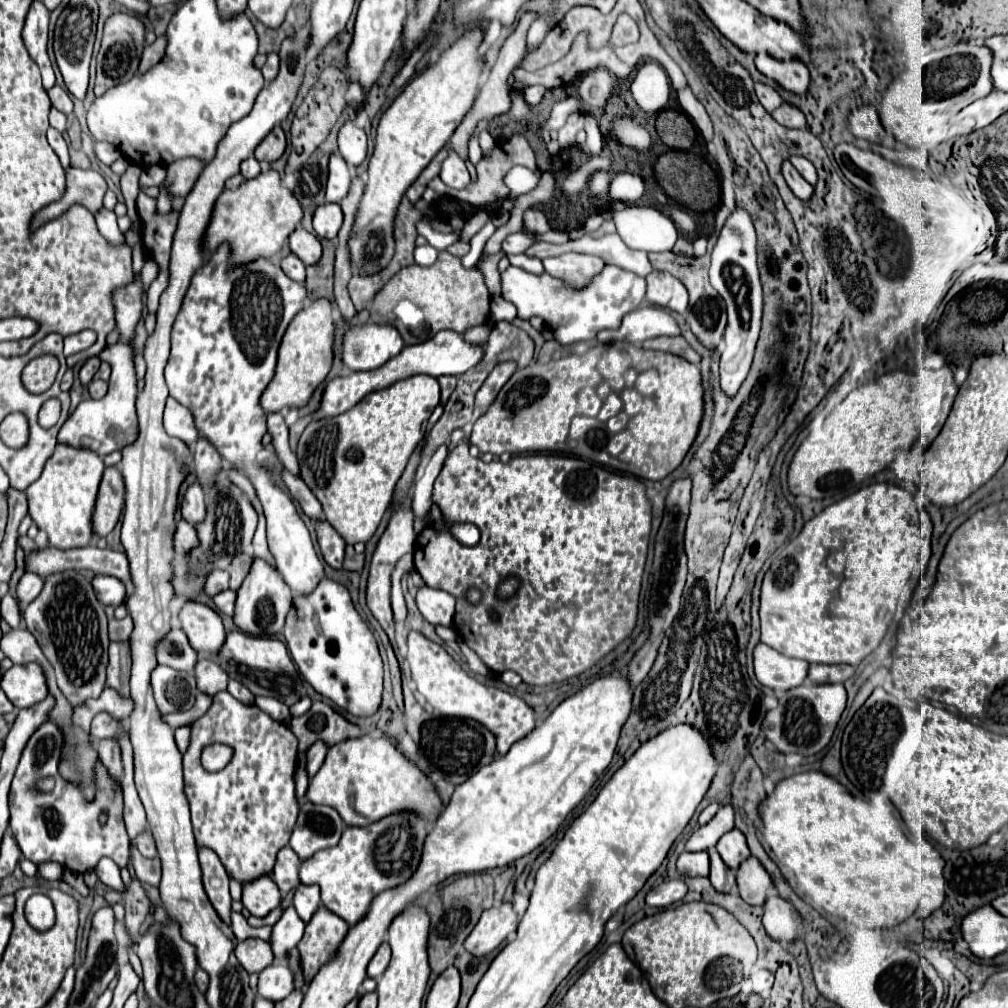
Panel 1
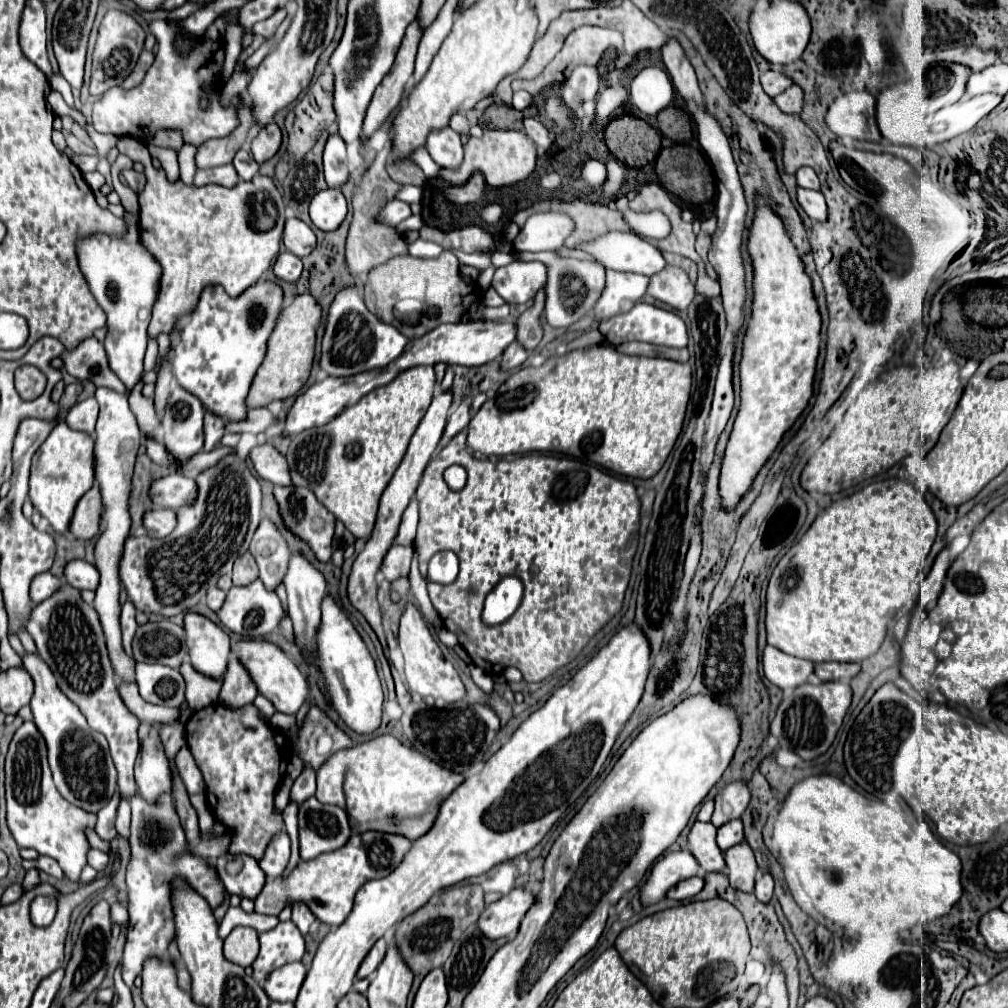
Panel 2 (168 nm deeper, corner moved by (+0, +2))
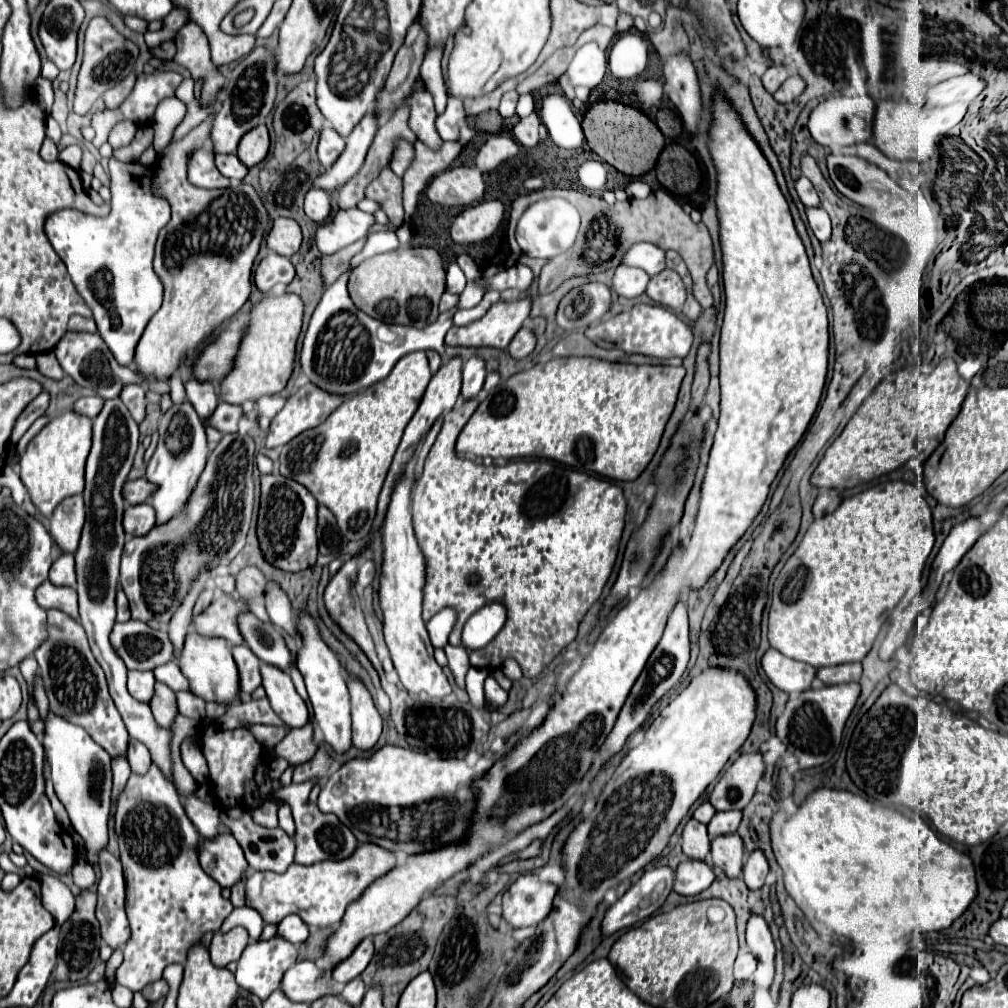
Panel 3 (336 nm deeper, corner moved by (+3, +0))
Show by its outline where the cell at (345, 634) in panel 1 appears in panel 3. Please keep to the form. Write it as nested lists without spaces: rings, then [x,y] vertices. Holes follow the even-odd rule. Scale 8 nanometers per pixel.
[[[347,677],[347,687],[351,693],[351,705],[353,705],[353,745],[361,751],[371,751],[375,743],[381,737],[381,715],[377,713],[373,699],[365,685],[355,679]]]

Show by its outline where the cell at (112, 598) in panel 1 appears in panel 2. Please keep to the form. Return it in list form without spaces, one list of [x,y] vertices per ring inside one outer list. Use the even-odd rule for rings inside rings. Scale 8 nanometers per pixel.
[[[70,561],[66,565],[66,571],[64,571],[64,579],[66,583],[70,583],[72,587],[78,587],[78,589],[90,589],[94,591],[98,587],[98,569],[94,565],[90,565],[88,561]]]

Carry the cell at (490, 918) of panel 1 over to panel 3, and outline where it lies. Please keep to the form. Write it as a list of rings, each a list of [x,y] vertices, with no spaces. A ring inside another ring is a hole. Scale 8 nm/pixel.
[[[521,875],[503,893],[503,919],[517,927],[531,927],[547,919],[557,887],[547,881],[539,881],[537,875]]]

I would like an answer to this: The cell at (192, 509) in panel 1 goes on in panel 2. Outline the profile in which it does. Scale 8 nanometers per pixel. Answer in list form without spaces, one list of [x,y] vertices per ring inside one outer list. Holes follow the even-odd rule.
[[[170,473],[170,475],[154,481],[150,495],[152,495],[152,501],[156,507],[178,511],[178,509],[182,509],[182,505],[194,503],[196,485],[194,485],[192,477],[186,477],[180,473]]]

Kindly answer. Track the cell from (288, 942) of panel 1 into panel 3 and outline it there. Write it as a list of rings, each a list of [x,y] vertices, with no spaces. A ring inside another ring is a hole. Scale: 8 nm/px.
[[[273,937],[269,941],[253,941],[239,957],[233,975],[239,987],[265,1001],[275,989],[279,989],[283,971],[287,971],[295,959],[297,945],[287,943],[285,939]]]

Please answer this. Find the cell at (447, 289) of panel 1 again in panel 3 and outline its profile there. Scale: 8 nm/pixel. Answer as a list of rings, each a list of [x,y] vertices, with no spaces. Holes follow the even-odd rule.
[[[399,247],[389,253],[375,255],[361,261],[349,275],[349,295],[363,313],[379,319],[383,323],[395,325],[413,325],[413,319],[407,313],[407,303],[411,297],[425,297],[429,301],[427,323],[435,321],[439,311],[439,299],[445,291],[445,271],[441,257],[431,247]]]

